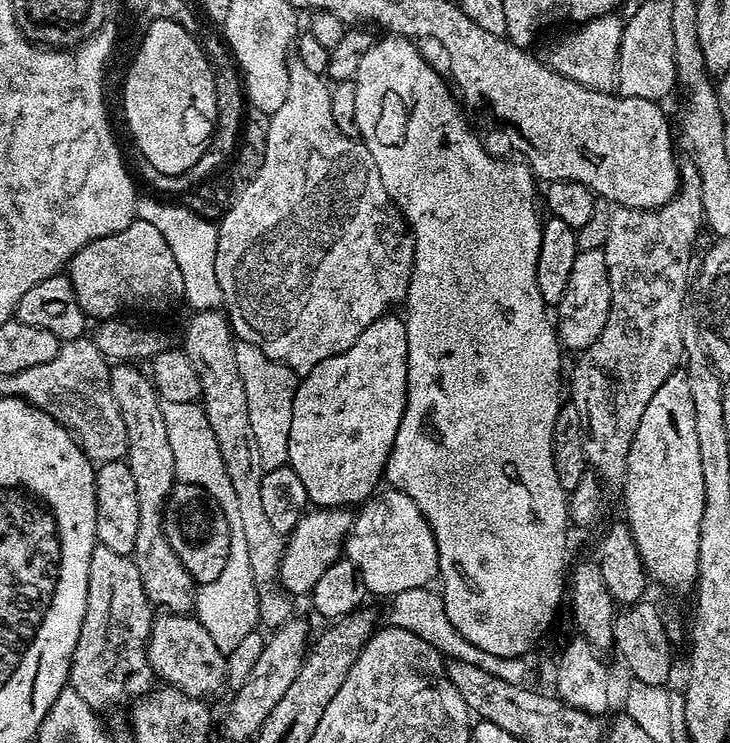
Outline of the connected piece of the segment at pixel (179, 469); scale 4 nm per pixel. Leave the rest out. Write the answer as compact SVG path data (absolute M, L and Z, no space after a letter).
M162 402L163 421L172 424L169 441L174 450L176 477L181 483L198 485L211 494L226 513L228 523L239 524L240 516L236 494L227 474L216 438L211 431L204 409L199 403Z

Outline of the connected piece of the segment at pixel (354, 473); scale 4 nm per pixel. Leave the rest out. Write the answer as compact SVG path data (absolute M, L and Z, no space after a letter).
M385 314L378 317L370 326L366 326L366 330L362 330L358 342L354 342L354 346L350 346L350 350L346 350L334 358L326 358L326 362L318 362L318 366L314 366L314 370L310 370L299 377L296 393L294 394L294 414L290 414L288 464L302 478L302 484L306 486L306 494L309 501L316 508L351 509L353 507L352 504L360 506L381 487L382 481L385 479L388 459L394 446L394 438L400 429L400 423L404 417L404 408L408 405L408 366L410 363L408 335L406 334L404 320L401 317L398 318L392 315L396 314Z

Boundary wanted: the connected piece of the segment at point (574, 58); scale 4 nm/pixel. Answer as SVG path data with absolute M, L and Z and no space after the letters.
M609 14L607 16L599 16L594 20L581 23L573 30L569 36L564 36L552 48L552 53L546 56L546 63L549 68L553 68L558 74L562 74L566 78L570 78L574 82L578 82L582 86L586 86L590 90L598 90L599 92L612 92L617 87L616 71L620 65L620 43L624 34L625 21L619 20L619 15Z

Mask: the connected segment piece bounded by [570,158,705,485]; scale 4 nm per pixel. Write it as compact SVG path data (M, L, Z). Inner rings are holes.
M691 158L681 159L679 165L680 190L668 204L664 204L661 208L613 207L612 217L610 218L610 238L606 238L606 246L602 250L606 258L608 273L610 274L610 290L612 291L610 314L606 318L606 326L602 326L602 334L598 334L595 342L575 357L576 365L572 368L572 396L570 396L570 403L578 406L580 423L584 431L582 436L582 452L584 448L585 458L592 463L593 469L591 468L591 471L605 485L619 485L623 481L628 459L630 458L630 446L634 442L634 434L638 434L638 422L642 422L642 414L646 414L646 406L650 406L650 398L654 398L654 390L658 390L658 386L662 386L662 382L666 382L666 378L670 378L670 374L681 367L682 361L686 356L684 299L688 296L688 279L691 276L693 279L694 276L694 268L692 272L692 251L696 248L696 239L700 236L700 228L702 232L705 223L704 211L702 210L702 178L700 177L700 167Z

